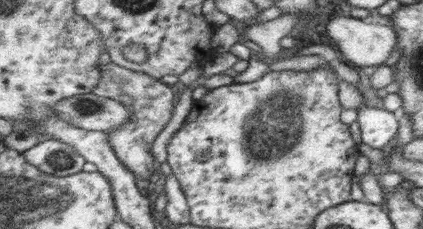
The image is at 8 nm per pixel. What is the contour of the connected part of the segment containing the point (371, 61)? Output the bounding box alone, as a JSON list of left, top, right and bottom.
[322,16,397,70]

